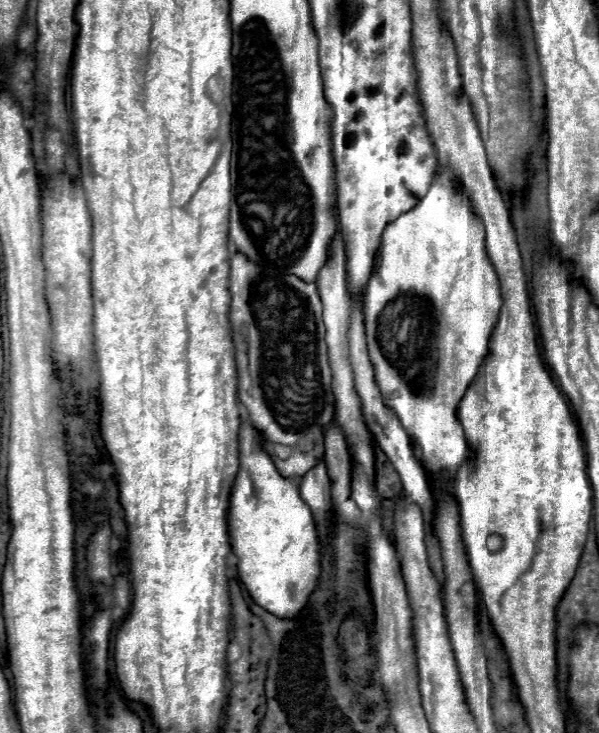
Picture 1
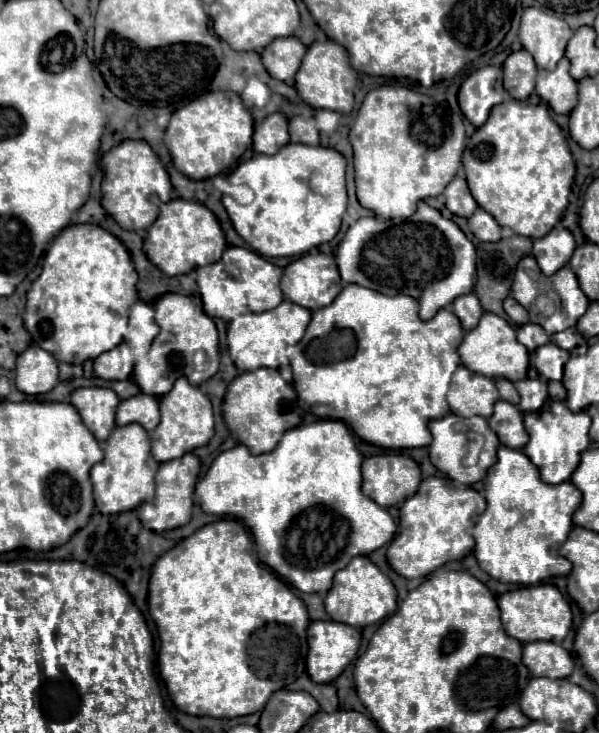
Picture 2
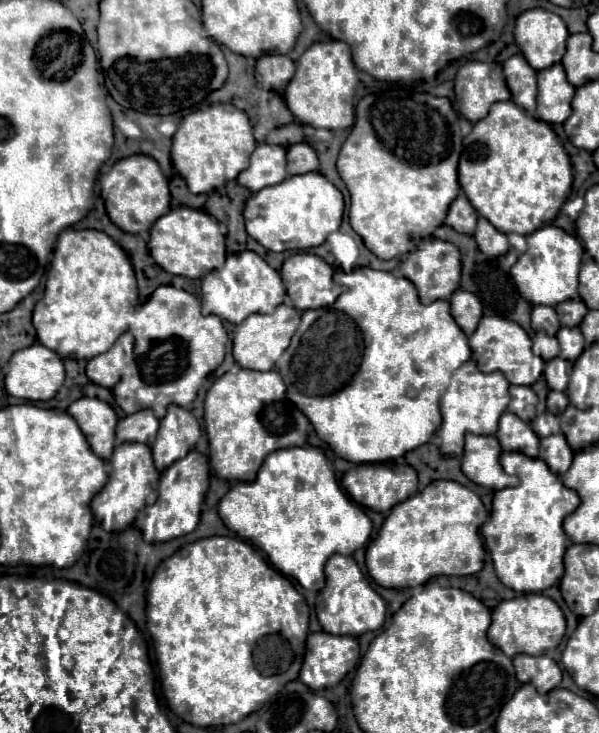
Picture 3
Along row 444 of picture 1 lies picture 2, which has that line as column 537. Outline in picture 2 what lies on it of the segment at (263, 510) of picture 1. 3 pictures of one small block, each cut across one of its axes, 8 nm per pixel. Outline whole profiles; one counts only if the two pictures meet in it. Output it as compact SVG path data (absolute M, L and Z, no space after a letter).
M558 224L544 238L534 240L532 256L536 258L544 276L552 276L556 270L560 270L562 266L568 264L574 248L576 248L576 244L574 244L570 230L566 230L562 224Z

